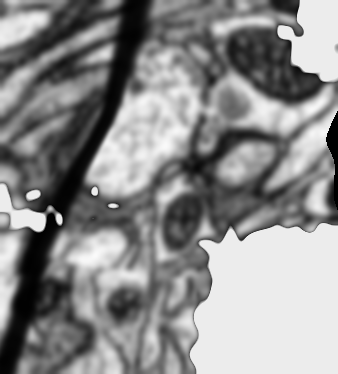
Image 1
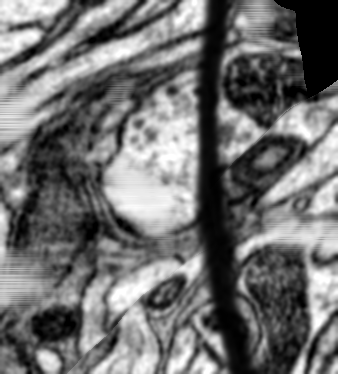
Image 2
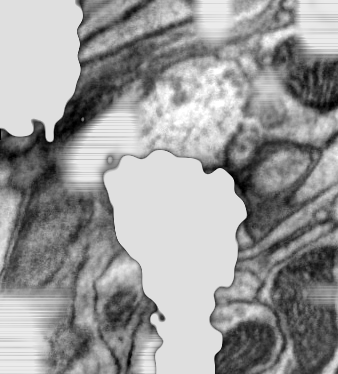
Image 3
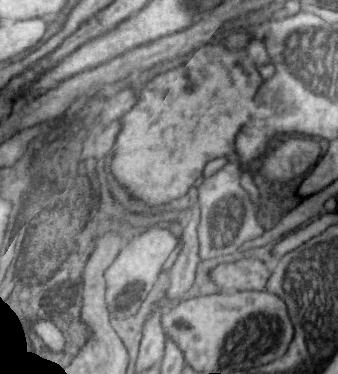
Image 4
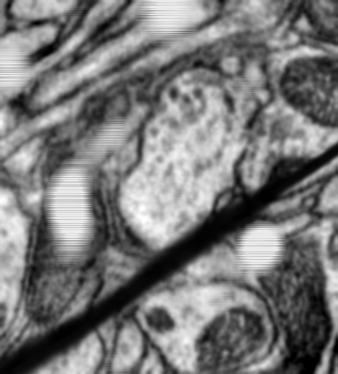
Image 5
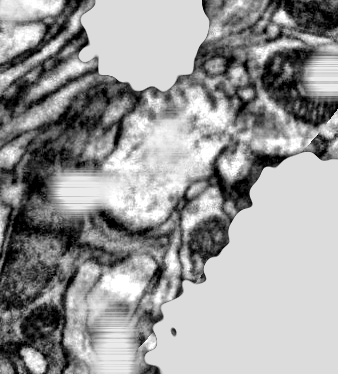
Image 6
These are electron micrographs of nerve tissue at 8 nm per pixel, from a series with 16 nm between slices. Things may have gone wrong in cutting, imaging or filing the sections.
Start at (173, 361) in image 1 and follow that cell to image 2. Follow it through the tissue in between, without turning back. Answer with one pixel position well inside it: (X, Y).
(203, 368)

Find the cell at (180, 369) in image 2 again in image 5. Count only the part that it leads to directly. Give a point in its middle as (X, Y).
(132, 343)

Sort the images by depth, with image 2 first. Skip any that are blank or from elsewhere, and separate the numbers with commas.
2, 5, 6, 4, 3, 1

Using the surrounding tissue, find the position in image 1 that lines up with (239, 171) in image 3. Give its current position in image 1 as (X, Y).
(204, 163)

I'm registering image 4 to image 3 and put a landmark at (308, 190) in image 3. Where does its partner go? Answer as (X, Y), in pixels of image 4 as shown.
(318, 179)

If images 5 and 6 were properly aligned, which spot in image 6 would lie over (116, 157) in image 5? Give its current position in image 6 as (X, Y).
(92, 148)

